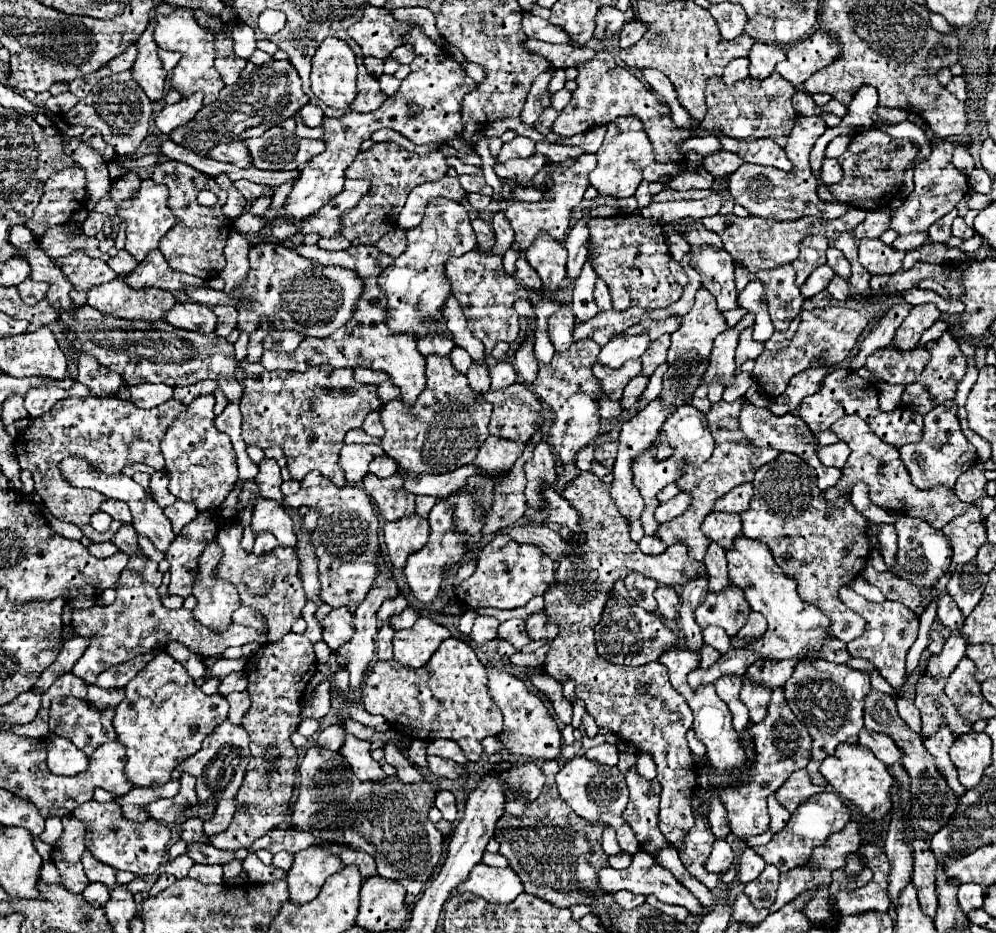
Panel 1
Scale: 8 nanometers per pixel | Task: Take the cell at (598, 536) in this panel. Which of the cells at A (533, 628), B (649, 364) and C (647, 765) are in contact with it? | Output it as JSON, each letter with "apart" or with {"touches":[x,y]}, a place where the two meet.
{"A":{"touches":[552,623]},"B":"apart","C":{"touches":[653,761]}}

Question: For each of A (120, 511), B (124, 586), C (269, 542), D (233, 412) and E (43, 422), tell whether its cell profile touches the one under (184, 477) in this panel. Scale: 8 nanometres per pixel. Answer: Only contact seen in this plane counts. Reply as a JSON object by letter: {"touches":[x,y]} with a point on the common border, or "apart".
{"A":"apart","B":"apart","C":"apart","D":{"touches":[225,433]},"E":{"touches":[165,433]}}

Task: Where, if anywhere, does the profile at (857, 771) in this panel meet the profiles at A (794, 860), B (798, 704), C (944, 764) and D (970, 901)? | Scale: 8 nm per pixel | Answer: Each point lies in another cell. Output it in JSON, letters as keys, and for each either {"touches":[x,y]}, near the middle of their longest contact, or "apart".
{"A":{"touches":[841,798]},"B":{"touches":[830,755]},"C":"apart","D":"apart"}

